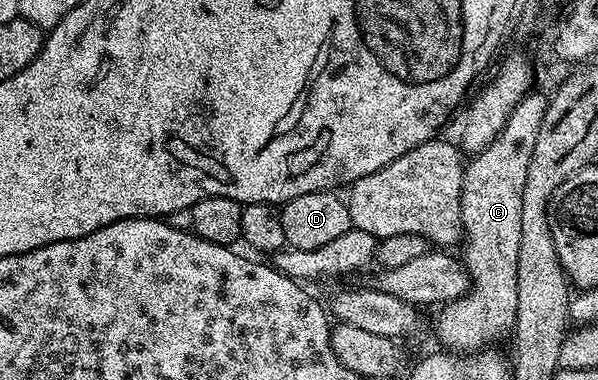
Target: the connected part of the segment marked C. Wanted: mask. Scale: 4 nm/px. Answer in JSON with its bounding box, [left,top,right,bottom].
[435,93,548,353]

